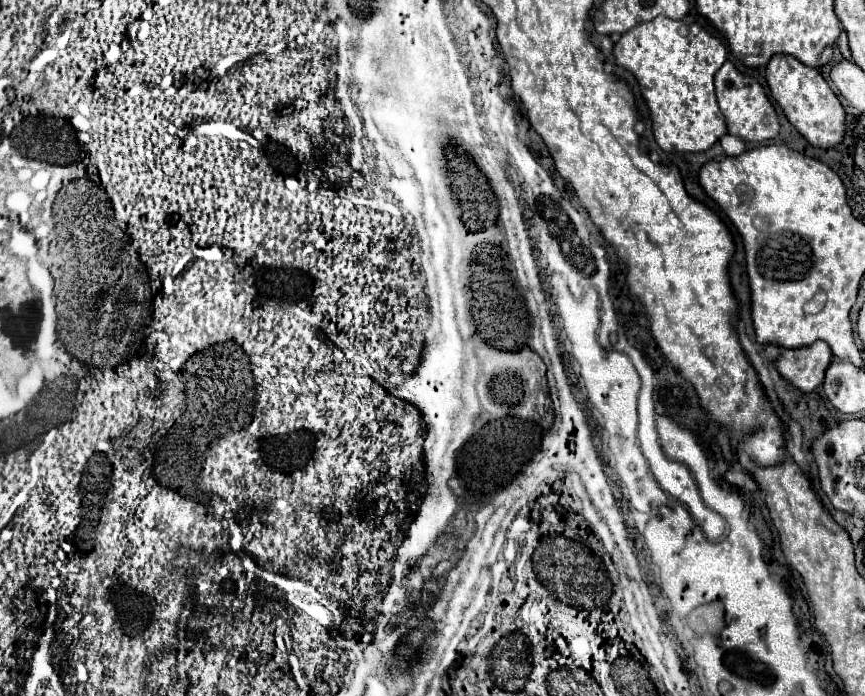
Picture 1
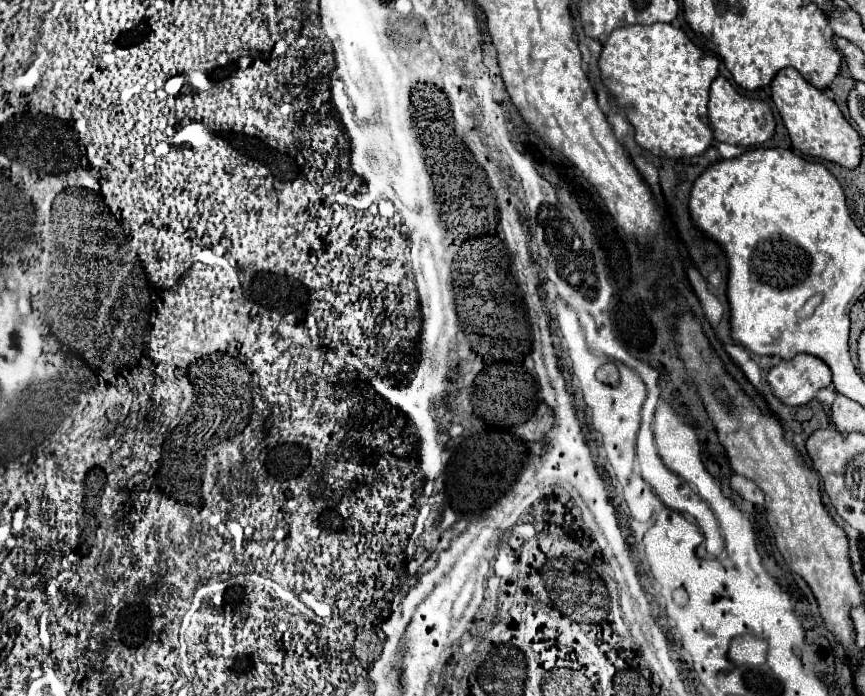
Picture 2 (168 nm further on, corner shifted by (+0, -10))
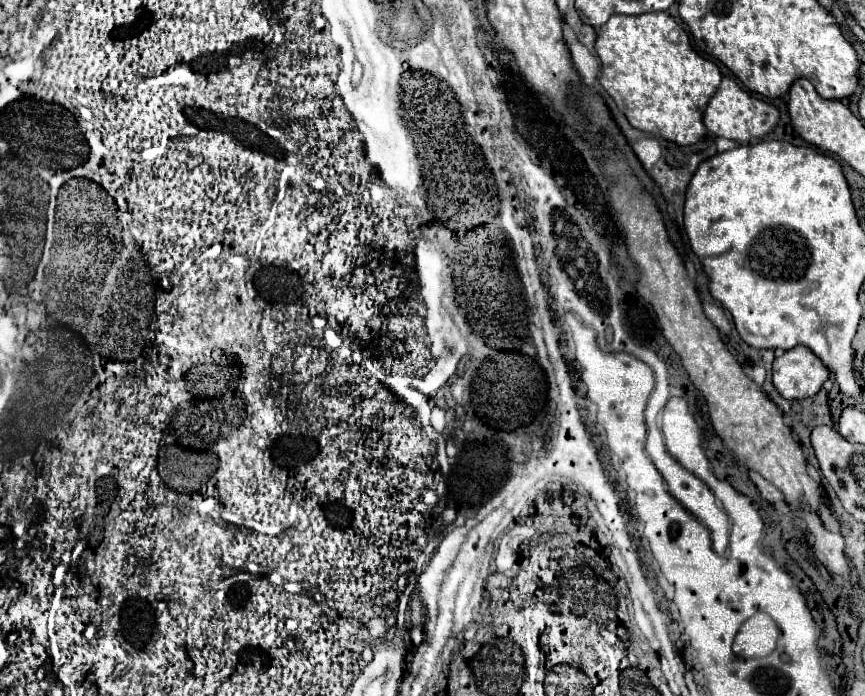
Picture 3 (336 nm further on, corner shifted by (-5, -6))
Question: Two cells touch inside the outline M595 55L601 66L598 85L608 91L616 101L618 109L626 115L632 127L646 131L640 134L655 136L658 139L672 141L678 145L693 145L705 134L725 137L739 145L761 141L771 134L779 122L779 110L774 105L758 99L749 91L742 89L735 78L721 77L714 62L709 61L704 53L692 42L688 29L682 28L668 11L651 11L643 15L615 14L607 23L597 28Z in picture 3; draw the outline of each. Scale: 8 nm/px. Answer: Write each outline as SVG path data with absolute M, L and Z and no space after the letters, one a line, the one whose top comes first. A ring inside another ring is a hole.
M651 11L643 15L615 14L597 28L595 55L601 66L598 85L608 91L618 109L626 115L632 127L646 131L640 134L655 136L678 145L693 145L707 134L702 122L704 108L721 83L720 70L692 42L688 29L682 28L668 11Z
M726 76L721 78L716 93L712 95L704 108L702 122L708 133L728 140L732 139L739 145L747 145L754 141L761 141L765 135L771 134L779 122L779 110L774 105L742 89L735 78Z

